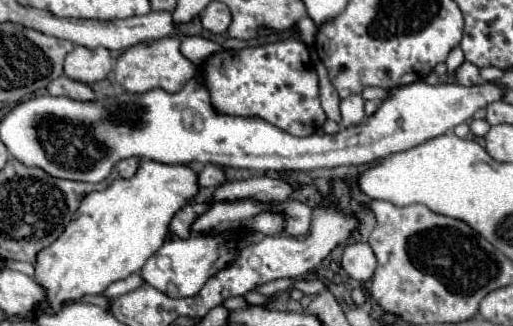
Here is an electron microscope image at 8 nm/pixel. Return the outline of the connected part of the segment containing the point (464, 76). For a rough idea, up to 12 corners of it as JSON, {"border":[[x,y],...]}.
{"border":[[464,64],[456,70],[456,82],[462,86],[482,84],[478,66]]}

